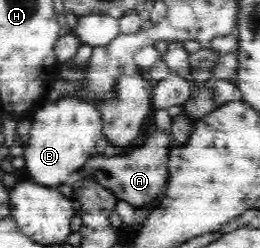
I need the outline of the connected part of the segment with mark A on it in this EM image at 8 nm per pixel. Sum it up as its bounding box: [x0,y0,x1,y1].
[77,131,172,206]

